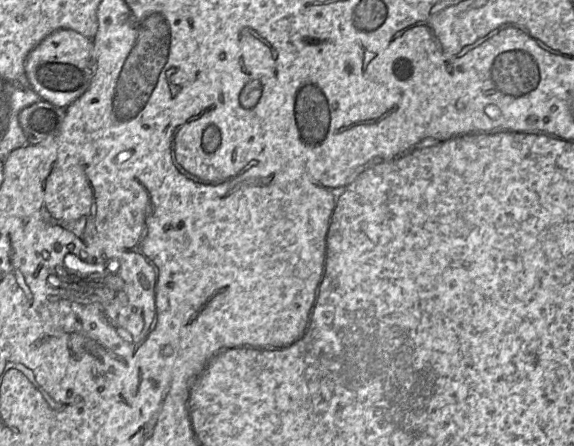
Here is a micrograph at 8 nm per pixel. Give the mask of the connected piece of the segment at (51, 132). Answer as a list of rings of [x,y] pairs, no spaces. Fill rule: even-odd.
[[[41,99],[22,109],[18,121],[28,144],[38,144],[60,132],[65,115],[66,108]]]

